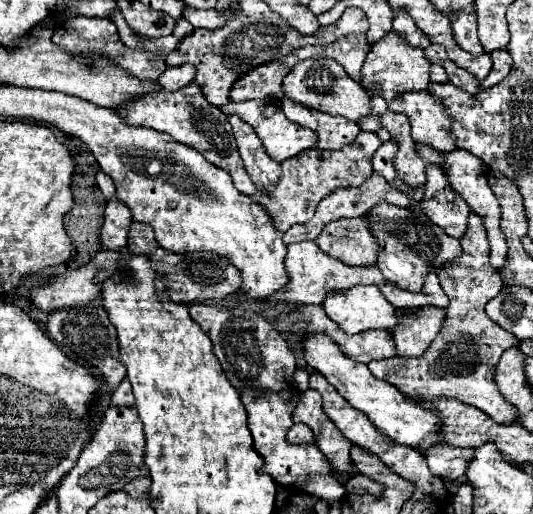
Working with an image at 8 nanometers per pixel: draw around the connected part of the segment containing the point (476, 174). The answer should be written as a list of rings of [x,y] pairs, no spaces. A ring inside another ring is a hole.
[[[416,143],[416,153],[420,155],[420,159],[426,163],[426,165],[440,165],[442,171],[446,173],[448,177],[448,183],[450,187],[462,195],[462,199],[470,205],[472,213],[476,213],[478,217],[482,217],[484,221],[484,229],[488,233],[488,241],[490,241],[490,261],[492,261],[492,267],[494,269],[504,269],[506,265],[506,257],[508,257],[508,247],[506,247],[506,239],[504,239],[504,233],[500,229],[500,205],[486,181],[486,165],[478,159],[478,157],[472,157],[472,153],[464,153],[462,149],[454,149],[450,153],[442,153],[442,151],[436,151],[432,149],[430,145],[426,143]]]

